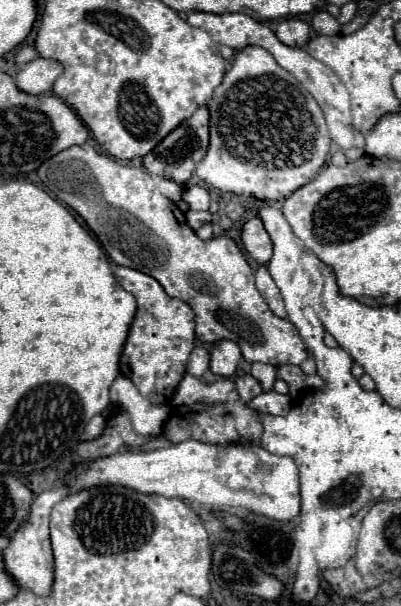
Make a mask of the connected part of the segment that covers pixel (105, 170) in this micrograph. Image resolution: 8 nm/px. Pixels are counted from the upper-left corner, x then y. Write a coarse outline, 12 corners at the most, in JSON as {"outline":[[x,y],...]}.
{"outline":[[86,142],[38,176],[116,264],[250,364],[302,364],[298,330],[230,236],[200,240],[146,170]]}

